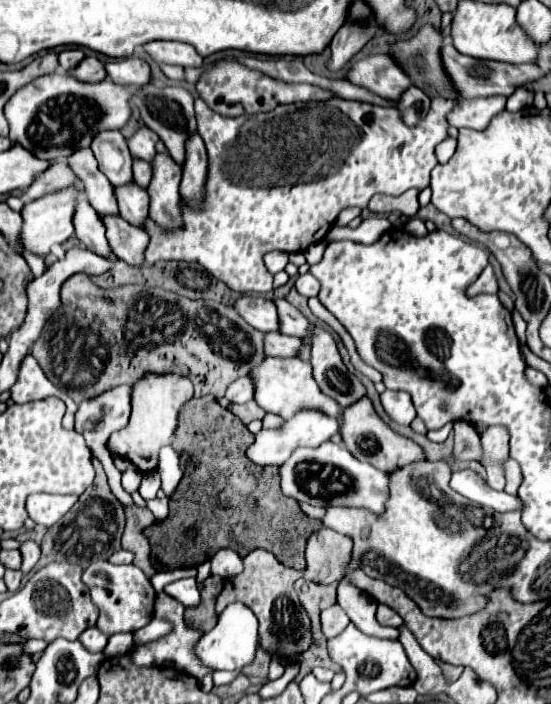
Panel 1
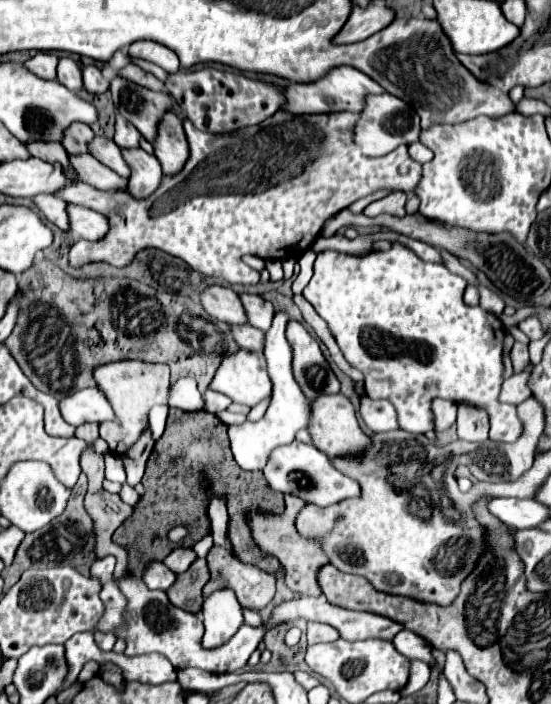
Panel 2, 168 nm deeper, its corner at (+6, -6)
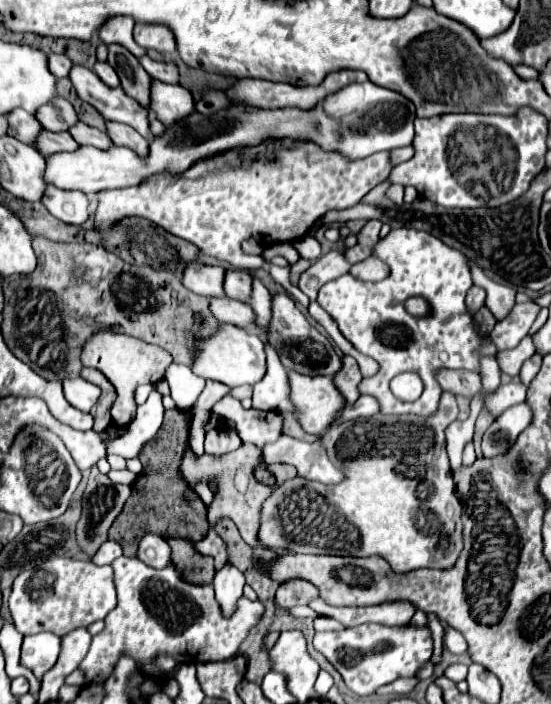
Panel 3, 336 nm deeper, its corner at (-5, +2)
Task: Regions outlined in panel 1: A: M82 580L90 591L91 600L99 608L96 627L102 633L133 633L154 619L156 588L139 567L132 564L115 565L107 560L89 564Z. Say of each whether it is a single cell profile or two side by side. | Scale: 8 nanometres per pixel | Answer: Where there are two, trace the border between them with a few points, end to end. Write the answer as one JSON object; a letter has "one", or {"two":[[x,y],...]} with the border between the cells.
{"A":"one"}

